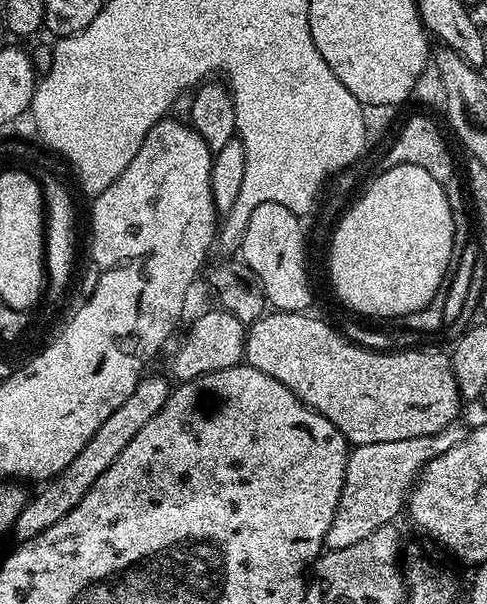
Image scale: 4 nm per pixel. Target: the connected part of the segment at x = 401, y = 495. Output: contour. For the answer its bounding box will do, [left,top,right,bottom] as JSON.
[326,422,465,550]

